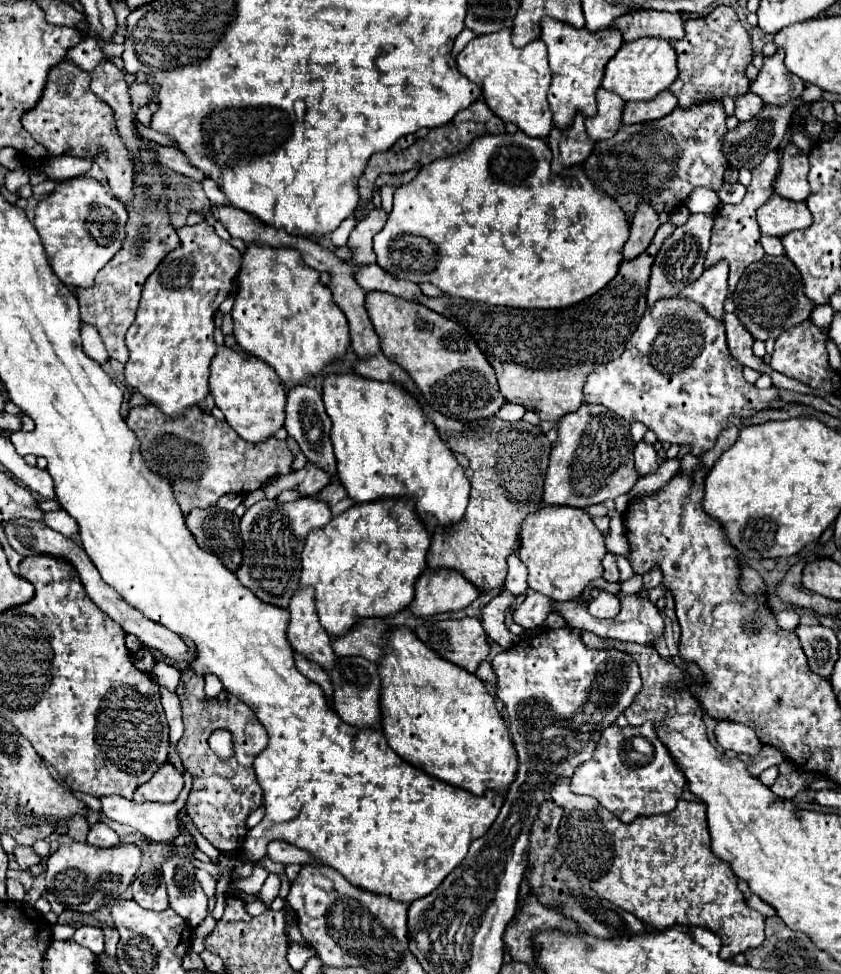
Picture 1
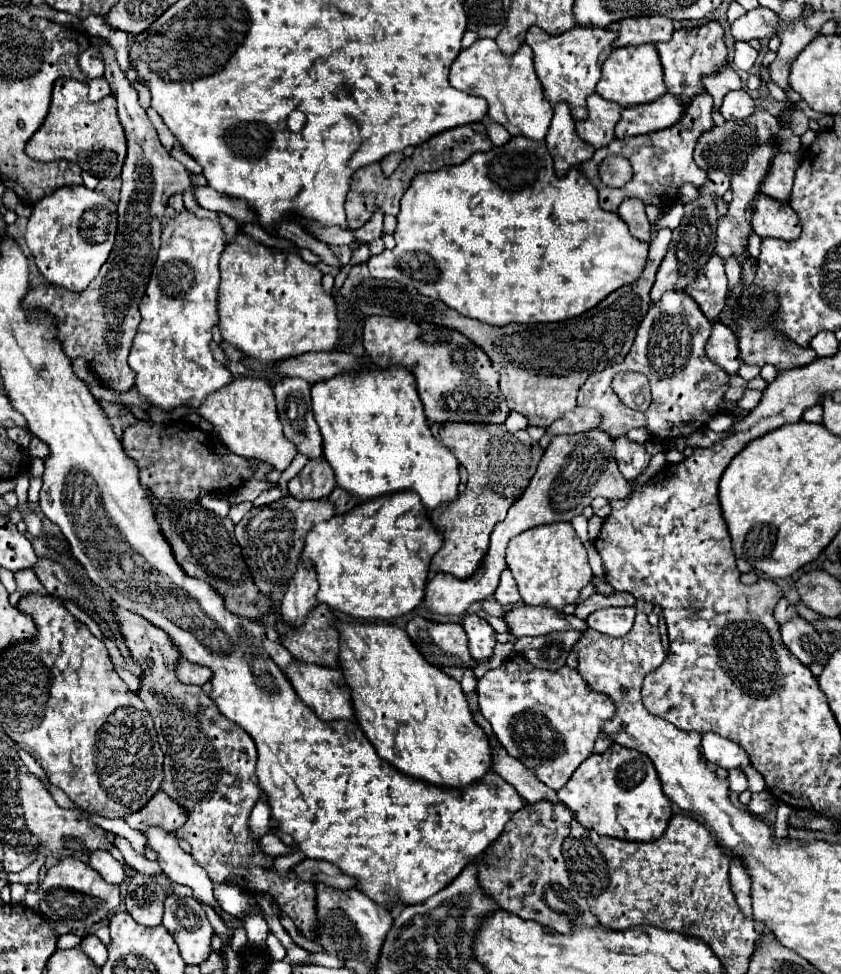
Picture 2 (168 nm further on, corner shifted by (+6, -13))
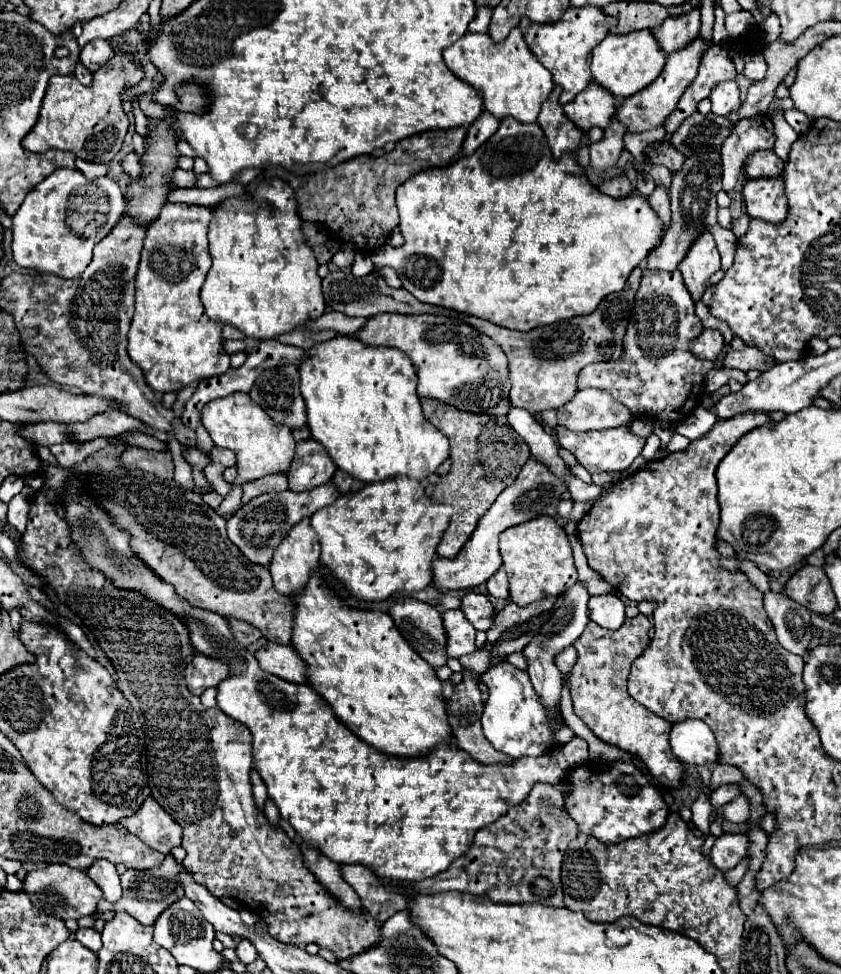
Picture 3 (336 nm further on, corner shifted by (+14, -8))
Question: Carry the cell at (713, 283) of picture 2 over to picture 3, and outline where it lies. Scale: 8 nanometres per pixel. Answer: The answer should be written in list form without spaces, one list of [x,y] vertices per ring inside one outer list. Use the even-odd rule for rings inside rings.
[[[702,233],[702,237],[694,241],[690,253],[686,253],[678,269],[684,277],[684,283],[692,299],[698,301],[708,287],[708,277],[720,269],[720,255],[710,233]]]

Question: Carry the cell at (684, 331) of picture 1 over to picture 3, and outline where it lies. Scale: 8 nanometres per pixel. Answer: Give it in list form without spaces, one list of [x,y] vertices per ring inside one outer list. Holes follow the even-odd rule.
[[[642,269],[622,355],[616,361],[584,367],[578,375],[578,389],[606,389],[636,417],[648,415],[652,419],[678,423],[700,403],[704,377],[714,367],[712,361],[700,361],[688,351],[690,341],[698,337],[702,329],[682,275],[678,271],[650,273],[650,269]]]

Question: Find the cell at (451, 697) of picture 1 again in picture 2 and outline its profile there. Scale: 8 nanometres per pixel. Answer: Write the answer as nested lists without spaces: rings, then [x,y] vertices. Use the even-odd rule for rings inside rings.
[[[340,622],[340,662],[346,682],[352,688],[352,704],[356,720],[380,758],[388,760],[400,772],[434,784],[438,788],[464,788],[480,780],[490,770],[490,740],[474,722],[466,694],[460,682],[442,674],[428,664],[414,648],[408,634],[388,624],[344,624]]]

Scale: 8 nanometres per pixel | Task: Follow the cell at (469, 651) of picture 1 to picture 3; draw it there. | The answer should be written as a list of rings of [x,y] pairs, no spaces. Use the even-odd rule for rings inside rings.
[[[404,597],[390,607],[390,617],[408,645],[432,667],[442,667],[446,655],[446,631],[442,615],[428,603]]]

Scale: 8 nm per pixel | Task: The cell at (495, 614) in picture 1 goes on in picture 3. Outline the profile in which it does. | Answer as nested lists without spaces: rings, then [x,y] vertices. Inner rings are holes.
[[[460,609],[442,613],[442,621],[444,621],[446,637],[448,637],[446,655],[458,659],[458,657],[462,657],[466,653],[476,651],[476,645],[474,645],[476,629],[466,621],[466,617],[464,617],[464,613]]]

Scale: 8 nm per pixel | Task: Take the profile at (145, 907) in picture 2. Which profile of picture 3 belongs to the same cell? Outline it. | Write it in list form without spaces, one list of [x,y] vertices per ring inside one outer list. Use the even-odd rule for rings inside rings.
[[[166,855],[166,859],[154,869],[146,869],[146,871],[134,871],[132,869],[132,871],[126,871],[120,877],[122,879],[122,889],[124,889],[122,899],[118,903],[108,903],[108,901],[102,899],[98,903],[96,913],[104,913],[104,911],[110,911],[110,909],[114,909],[114,911],[122,911],[124,909],[134,919],[138,919],[142,925],[154,925],[154,921],[160,917],[160,913],[164,909],[168,909],[174,901],[184,897],[184,889],[182,889],[182,883],[178,879],[178,873],[180,873],[180,869],[178,869],[178,863],[176,863],[176,859],[172,855]]]

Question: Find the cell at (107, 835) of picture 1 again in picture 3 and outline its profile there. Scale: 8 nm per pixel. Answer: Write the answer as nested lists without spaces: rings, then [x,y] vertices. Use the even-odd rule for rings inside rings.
[[[96,861],[88,869],[90,879],[102,889],[102,897],[110,903],[118,901],[122,897],[122,887],[120,887],[120,875],[116,873],[116,867],[110,861]]]

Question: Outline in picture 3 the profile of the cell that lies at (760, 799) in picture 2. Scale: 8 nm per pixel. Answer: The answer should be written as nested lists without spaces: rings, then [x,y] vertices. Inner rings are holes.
[[[738,795],[736,799],[732,799],[730,803],[722,805],[718,809],[718,813],[726,819],[726,821],[732,821],[732,823],[744,823],[748,821],[748,801],[744,795]]]

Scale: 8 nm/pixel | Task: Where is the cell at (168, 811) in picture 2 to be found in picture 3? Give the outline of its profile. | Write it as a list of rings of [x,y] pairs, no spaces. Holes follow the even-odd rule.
[[[148,797],[132,817],[122,819],[120,823],[148,847],[164,855],[168,855],[172,847],[182,843],[180,825],[152,797]]]

